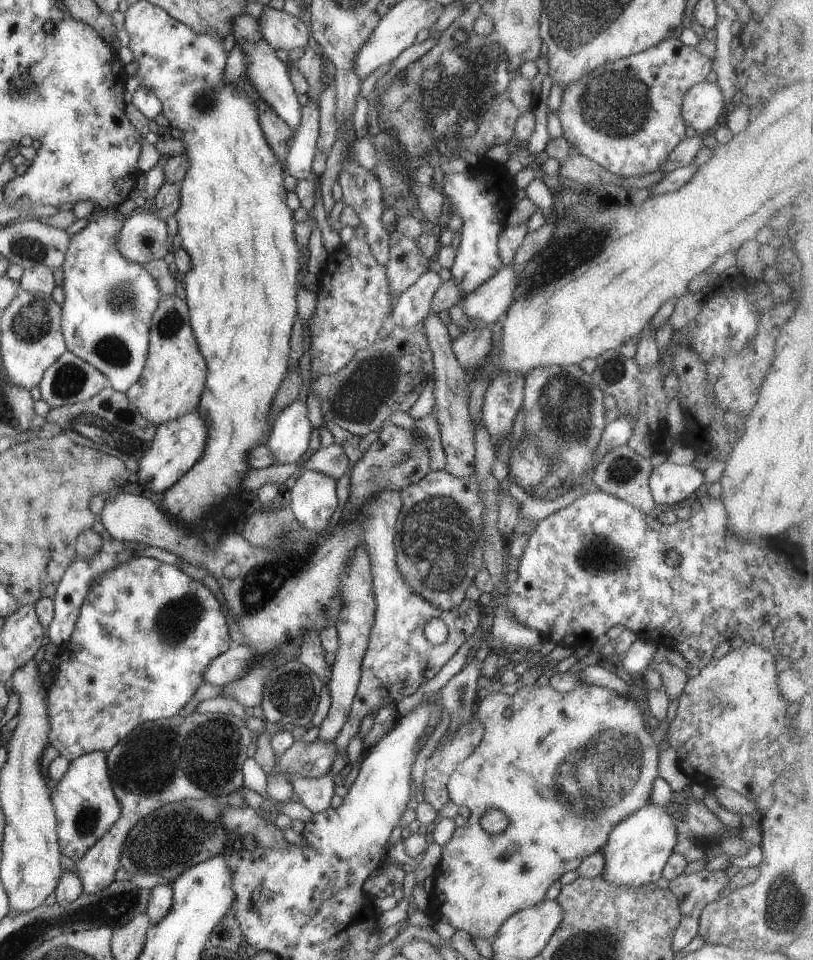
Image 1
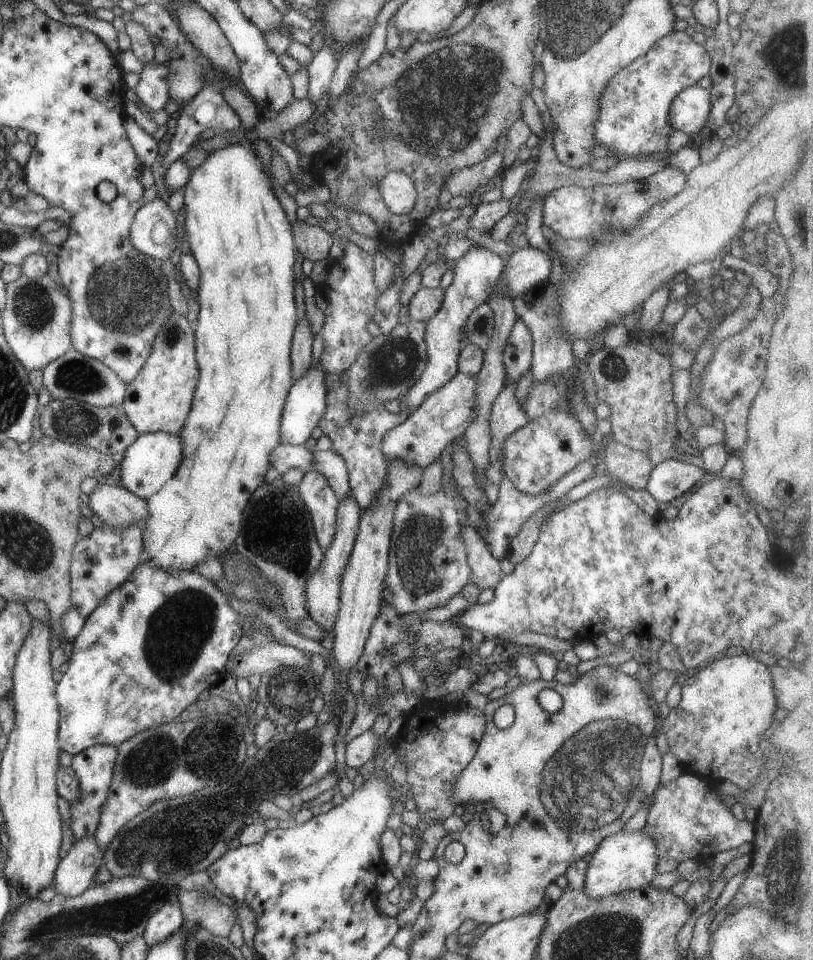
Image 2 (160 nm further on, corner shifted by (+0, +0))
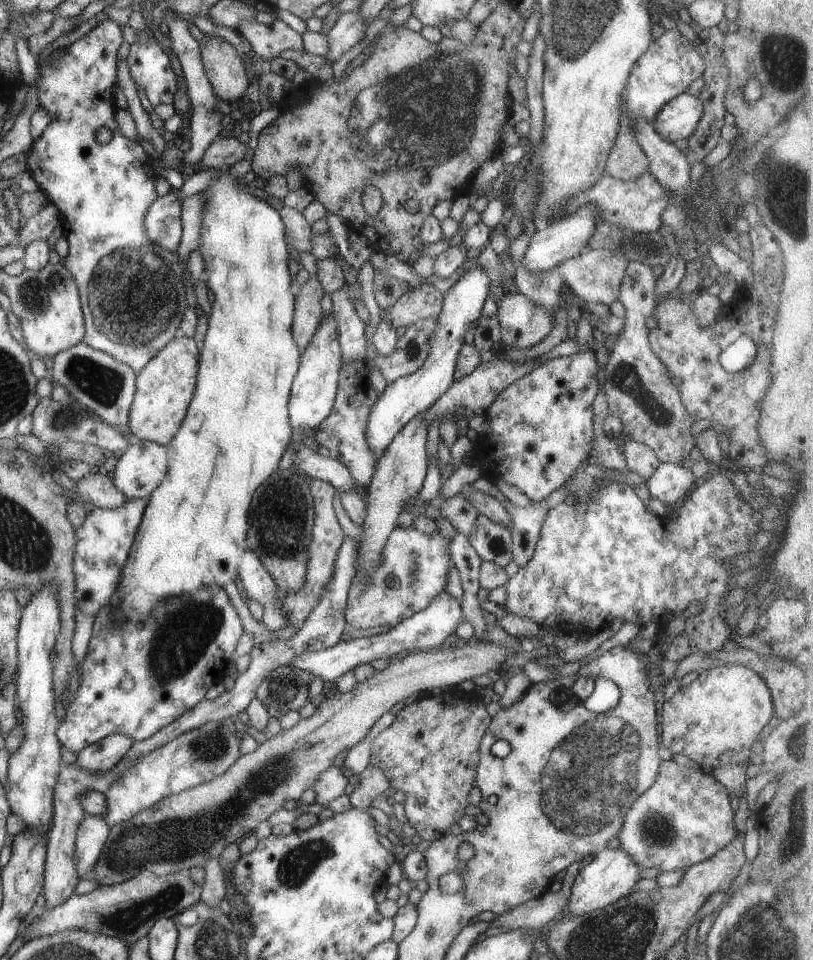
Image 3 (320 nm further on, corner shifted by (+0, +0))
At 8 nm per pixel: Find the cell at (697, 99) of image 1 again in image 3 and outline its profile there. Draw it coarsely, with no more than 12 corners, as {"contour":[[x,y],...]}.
{"contour":[[684,91],[663,104],[653,129],[669,143],[687,139],[702,110]]}

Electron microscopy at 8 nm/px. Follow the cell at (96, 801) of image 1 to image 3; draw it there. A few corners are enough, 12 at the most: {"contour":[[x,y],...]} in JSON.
{"contour":[[105,736],[77,753],[85,772],[111,772],[134,741]]}

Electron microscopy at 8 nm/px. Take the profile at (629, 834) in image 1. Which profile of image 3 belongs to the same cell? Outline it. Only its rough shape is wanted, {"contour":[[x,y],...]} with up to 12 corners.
{"contour":[[599,850],[571,884],[565,911],[600,910],[631,893],[642,869]]}

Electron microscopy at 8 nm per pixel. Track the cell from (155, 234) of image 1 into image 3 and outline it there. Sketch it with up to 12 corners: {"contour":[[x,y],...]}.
{"contour":[[175,192],[145,210],[143,232],[152,245],[176,252],[181,239]]}

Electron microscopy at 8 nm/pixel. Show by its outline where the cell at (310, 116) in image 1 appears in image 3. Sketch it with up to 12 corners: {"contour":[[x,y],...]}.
{"contour":[[357,11],[339,14],[327,31],[325,62],[335,60],[365,36]]}

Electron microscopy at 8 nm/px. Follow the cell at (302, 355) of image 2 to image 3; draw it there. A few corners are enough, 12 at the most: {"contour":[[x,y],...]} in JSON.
{"contour":[[315,275],[295,296],[291,336],[300,351],[321,322]]}

